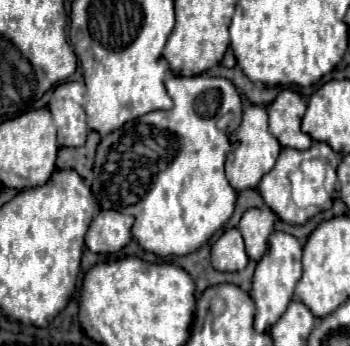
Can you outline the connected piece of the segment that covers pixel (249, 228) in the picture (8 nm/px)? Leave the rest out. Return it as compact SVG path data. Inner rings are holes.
M268 207L248 209L242 215L238 229L246 243L246 255L260 261L260 257L266 253L268 235L274 231L274 213Z

